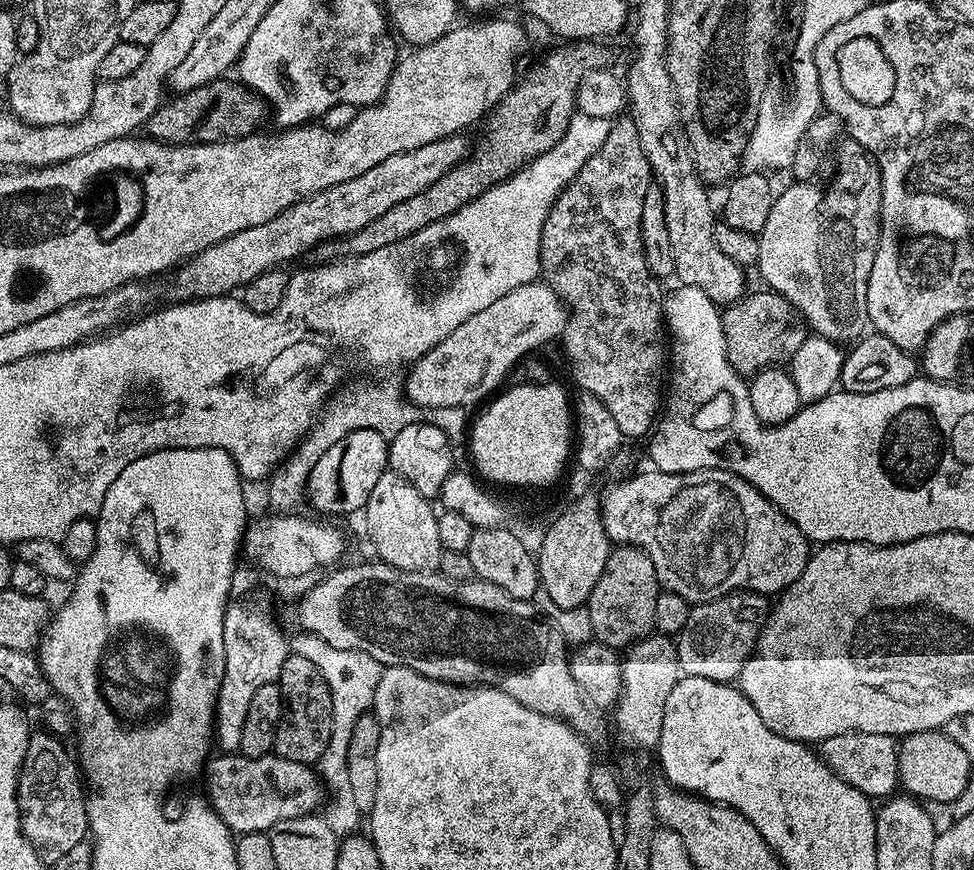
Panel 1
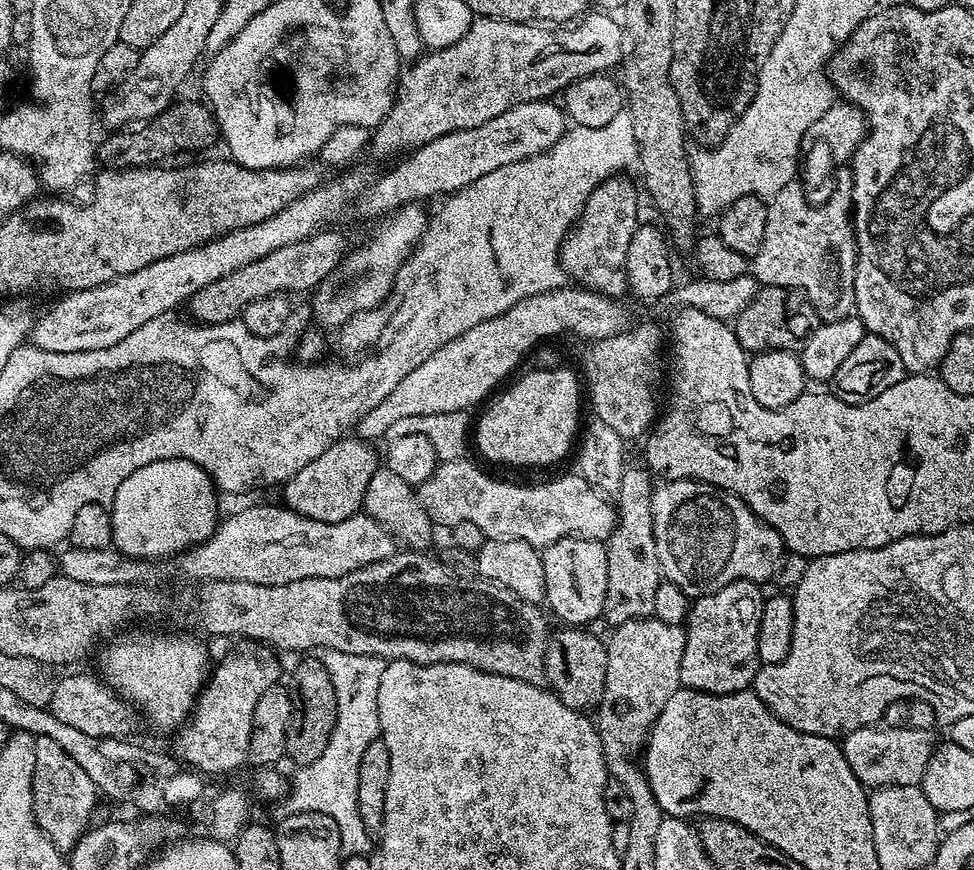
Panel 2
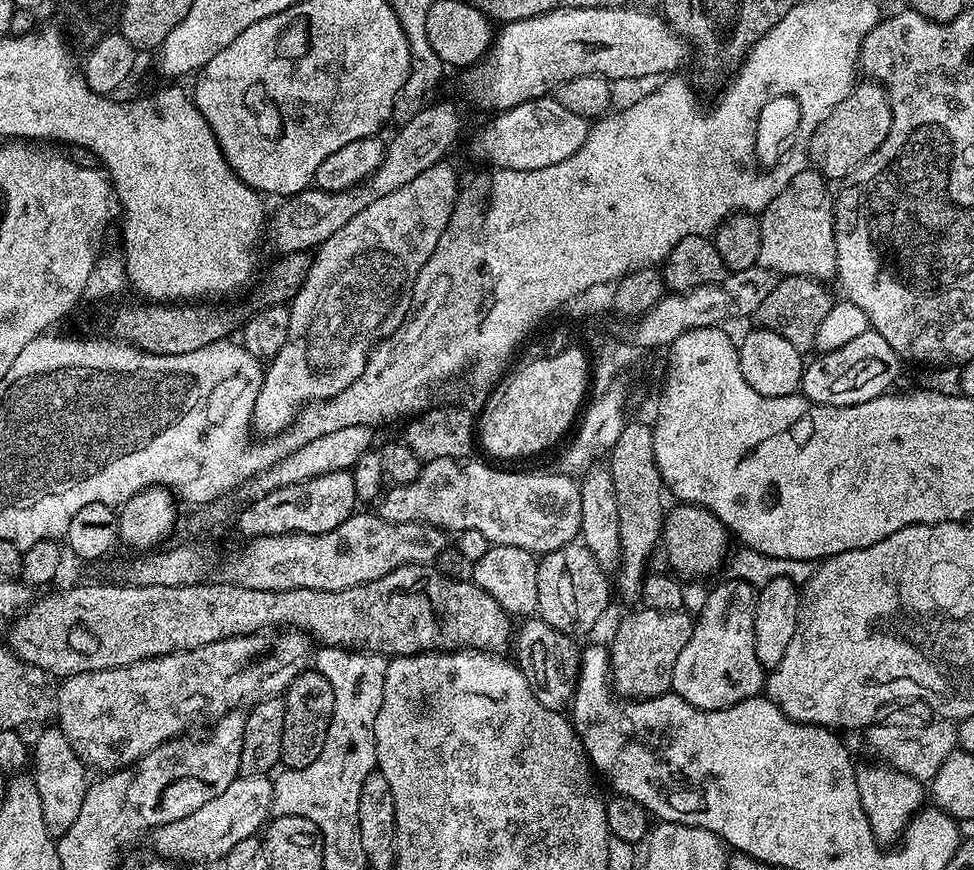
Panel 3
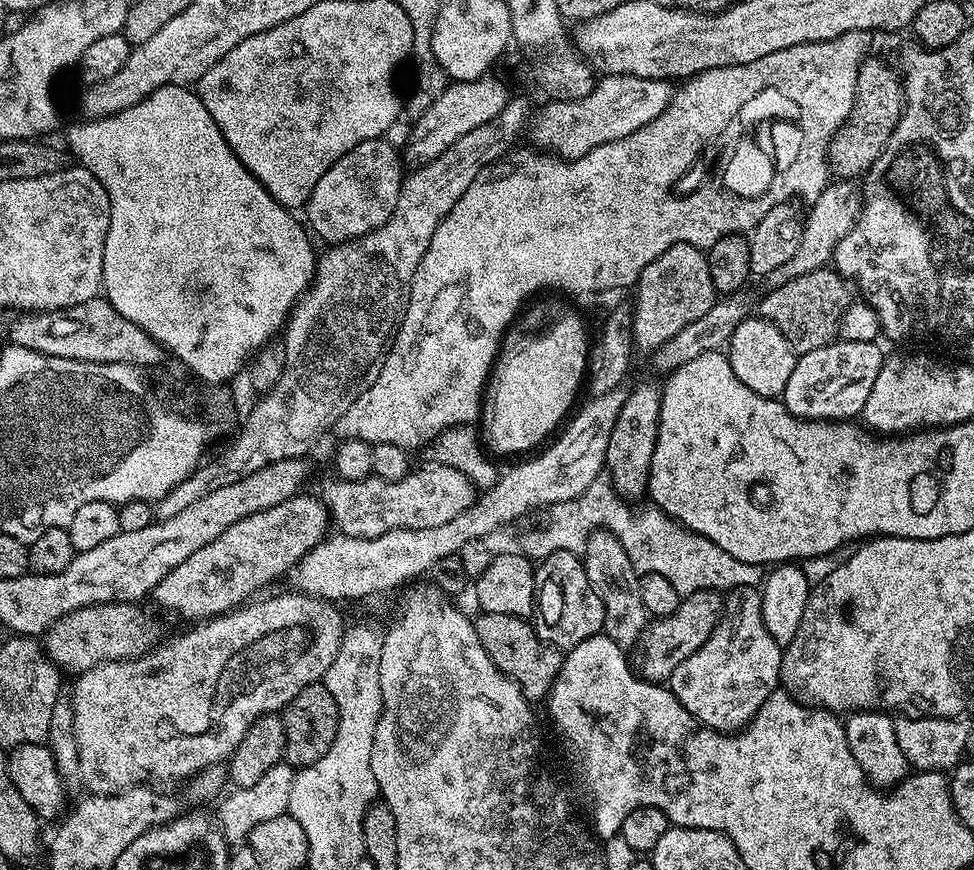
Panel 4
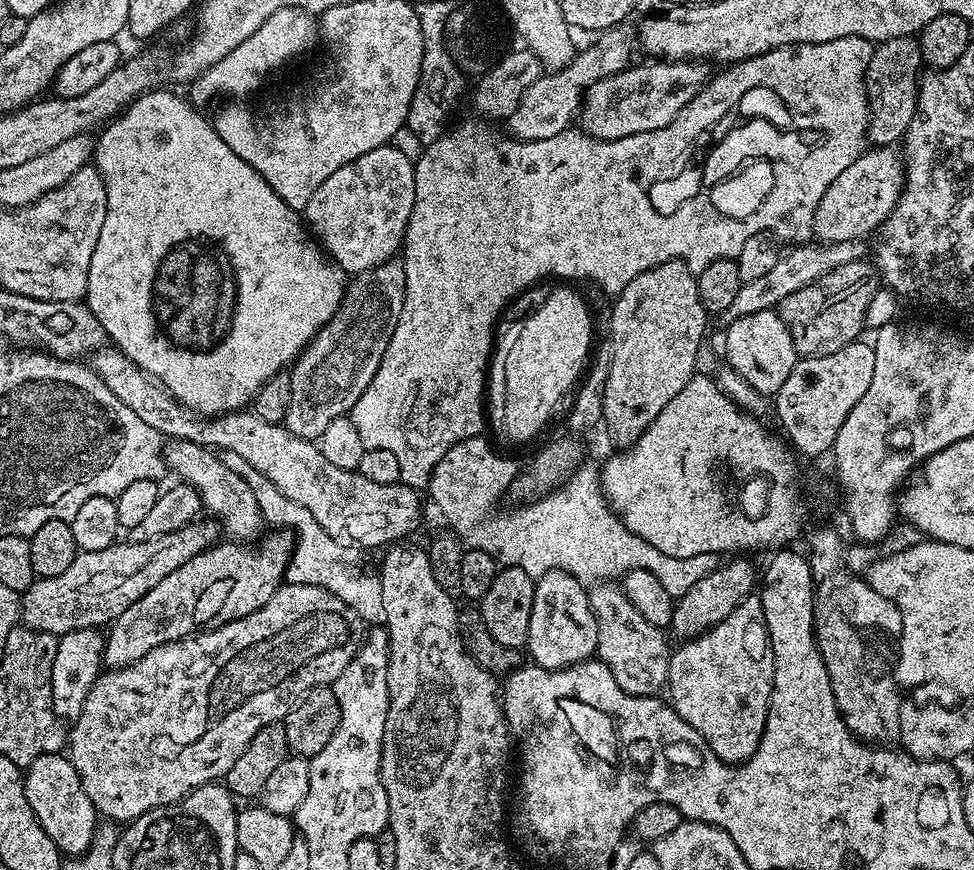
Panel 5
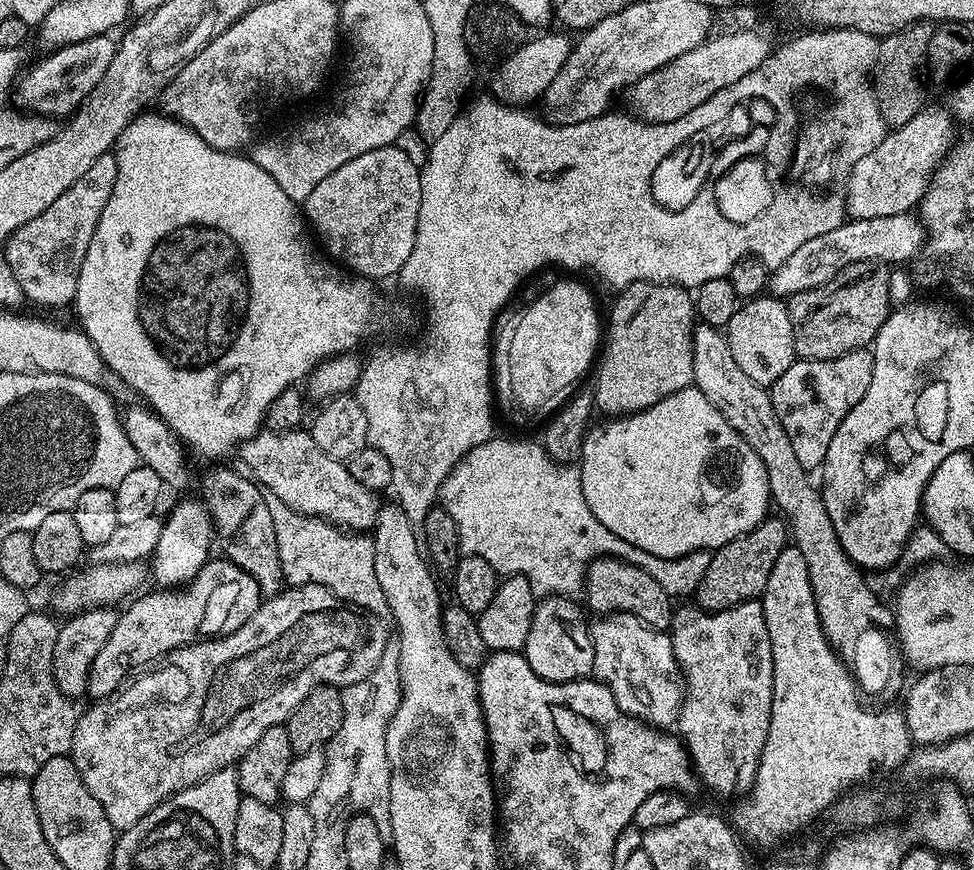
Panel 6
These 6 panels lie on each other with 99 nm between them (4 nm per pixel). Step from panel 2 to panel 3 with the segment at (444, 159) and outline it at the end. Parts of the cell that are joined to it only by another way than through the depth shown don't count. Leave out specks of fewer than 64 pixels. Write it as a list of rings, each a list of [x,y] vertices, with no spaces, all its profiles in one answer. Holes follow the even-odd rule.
[[[554,98],[522,102],[506,112],[495,113],[491,119],[473,138],[472,152],[484,163],[481,165],[493,169],[542,170],[566,162],[584,145],[590,131],[589,117],[573,114]]]

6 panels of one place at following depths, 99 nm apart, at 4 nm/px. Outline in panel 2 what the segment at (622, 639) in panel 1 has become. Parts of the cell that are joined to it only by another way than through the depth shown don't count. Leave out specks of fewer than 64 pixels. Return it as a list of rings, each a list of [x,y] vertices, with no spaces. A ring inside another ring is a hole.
[[[628,466],[624,469],[620,478],[620,489],[614,494],[616,524],[606,541],[606,600],[603,619],[609,620],[609,625],[612,626],[651,617],[654,610],[654,593],[662,583],[652,529],[654,480],[647,467],[639,467]]]

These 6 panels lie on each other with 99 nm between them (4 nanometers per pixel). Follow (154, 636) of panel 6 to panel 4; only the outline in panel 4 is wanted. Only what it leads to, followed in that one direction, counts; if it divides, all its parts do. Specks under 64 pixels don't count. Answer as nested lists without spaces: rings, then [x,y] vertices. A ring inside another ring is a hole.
[[[297,494],[286,502],[278,502],[278,506],[258,510],[258,514],[250,514],[222,530],[210,546],[202,546],[186,562],[174,566],[150,593],[151,599],[156,599],[158,607],[192,620],[188,622],[210,620],[249,603],[259,588],[274,583],[276,576],[287,577],[292,567],[329,535],[328,507],[319,495],[304,495]]]

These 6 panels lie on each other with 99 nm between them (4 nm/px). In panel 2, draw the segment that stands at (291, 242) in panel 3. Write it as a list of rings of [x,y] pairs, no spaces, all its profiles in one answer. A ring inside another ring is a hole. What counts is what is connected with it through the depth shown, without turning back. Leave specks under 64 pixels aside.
[[[356,168],[345,174],[341,180],[322,182],[314,190],[310,190],[302,198],[290,202],[278,214],[266,218],[266,222],[254,222],[245,228],[230,230],[214,240],[207,240],[197,248],[179,252],[173,256],[162,258],[158,262],[150,262],[150,266],[142,266],[142,270],[134,270],[134,274],[126,274],[122,278],[114,278],[105,284],[99,284],[86,290],[68,290],[57,304],[52,304],[41,316],[35,317],[30,333],[31,347],[46,350],[54,354],[74,354],[90,350],[106,350],[110,346],[118,346],[122,338],[134,334],[138,326],[146,326],[146,322],[154,322],[154,318],[175,313],[176,307],[183,305],[202,286],[210,286],[210,282],[218,282],[218,278],[226,278],[226,274],[234,274],[234,270],[242,270],[242,266],[250,266],[250,262],[258,262],[258,258],[266,258],[266,254],[274,254],[274,250],[282,250],[282,246],[290,246],[290,242],[302,242],[302,238],[313,236],[325,227],[327,220],[332,219],[342,208],[351,205],[356,197],[368,187],[370,176],[362,169]]]

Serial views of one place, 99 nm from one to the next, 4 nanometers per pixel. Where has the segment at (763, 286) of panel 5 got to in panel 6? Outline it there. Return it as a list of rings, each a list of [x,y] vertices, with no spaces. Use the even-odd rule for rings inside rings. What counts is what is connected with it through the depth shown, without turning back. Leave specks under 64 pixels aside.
[[[903,212],[894,214],[886,218],[866,218],[865,220],[849,219],[838,225],[836,229],[828,230],[826,234],[818,238],[811,238],[808,242],[798,247],[794,254],[787,258],[786,262],[773,269],[768,277],[766,285],[767,291],[777,298],[791,298],[802,291],[814,290],[824,283],[830,282],[840,271],[844,271],[851,264],[870,265],[873,262],[887,266],[900,266],[905,262],[911,262],[920,254],[921,248],[924,247],[926,233],[923,224],[912,212]]]

